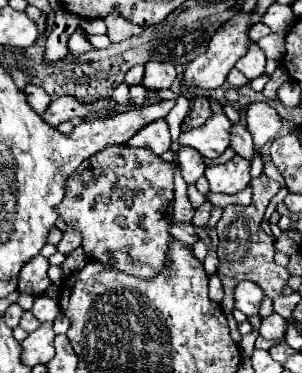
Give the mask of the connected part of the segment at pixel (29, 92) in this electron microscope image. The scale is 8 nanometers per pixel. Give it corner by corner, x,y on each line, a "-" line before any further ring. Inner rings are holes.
28,83
26,85
26,89
24,89
24,93
26,93
26,97
28,97
28,103
30,103
30,107
38,113
38,115
42,115
46,109
48,109
48,105
50,105
50,101
52,101
52,97
42,89
42,87
38,87
38,85
32,85
32,83

